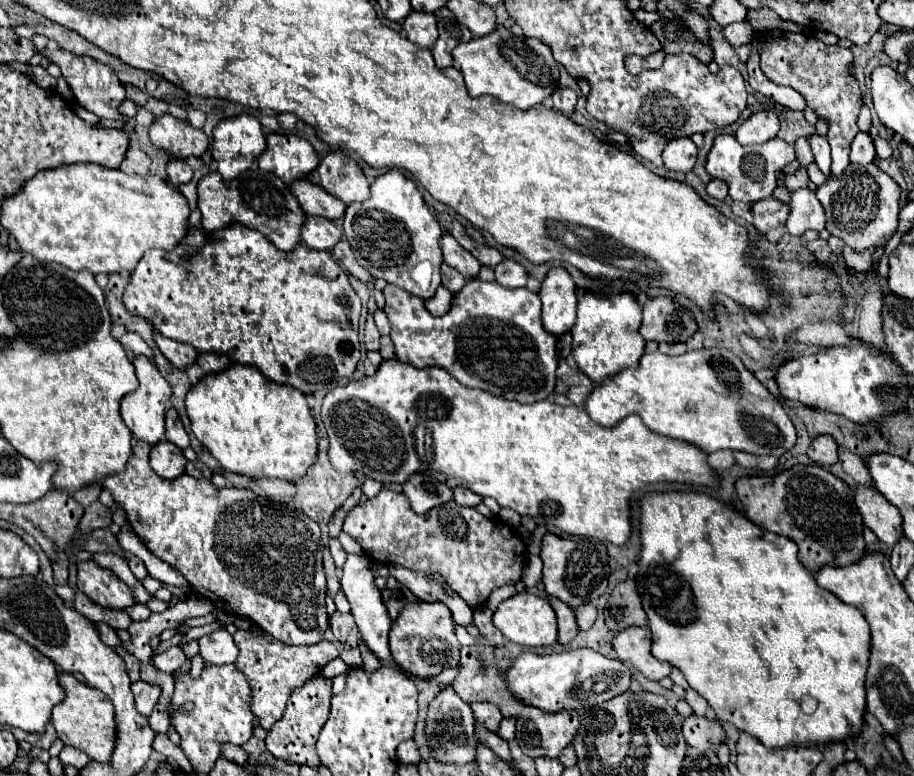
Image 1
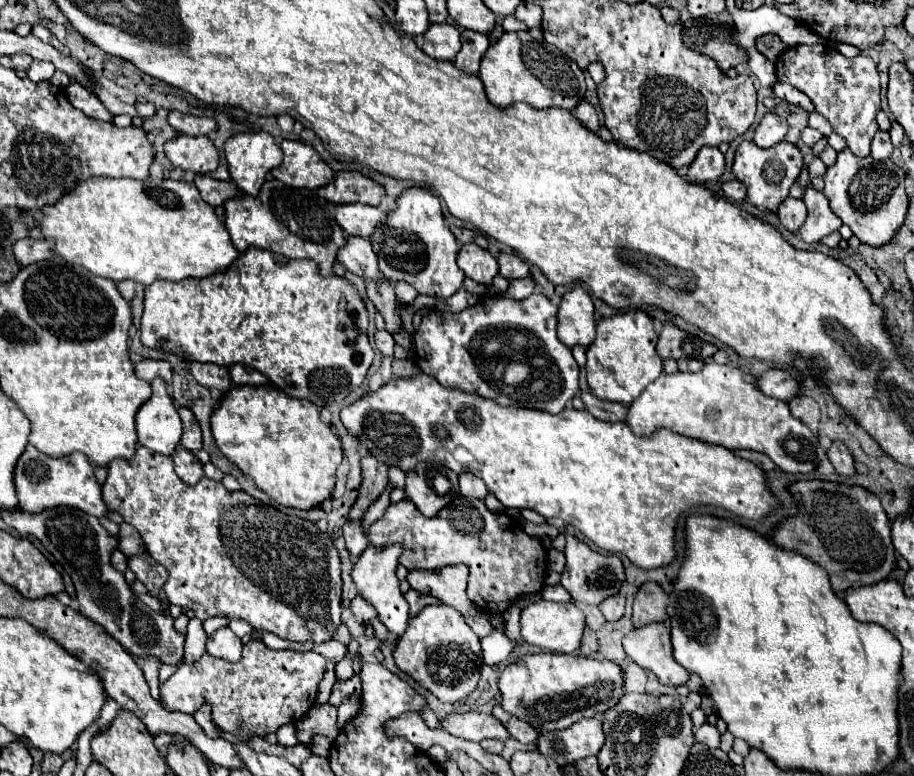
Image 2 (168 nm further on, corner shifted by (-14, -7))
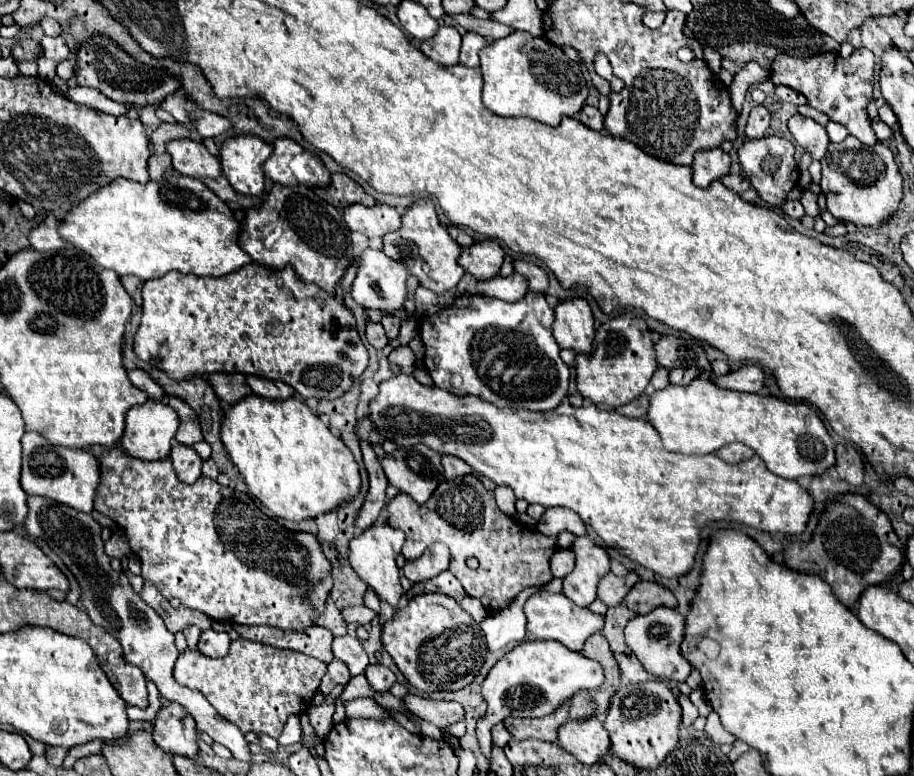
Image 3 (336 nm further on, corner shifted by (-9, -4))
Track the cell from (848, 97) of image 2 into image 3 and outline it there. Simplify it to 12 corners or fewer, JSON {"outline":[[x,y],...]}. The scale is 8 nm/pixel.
{"outline":[[778,54],[770,80],[876,144],[874,54]]}

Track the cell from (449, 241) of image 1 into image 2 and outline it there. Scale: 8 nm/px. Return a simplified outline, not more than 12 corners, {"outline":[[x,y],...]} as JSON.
{"outline":[[475,243],[461,247],[457,263],[473,281],[491,285],[495,257]]}

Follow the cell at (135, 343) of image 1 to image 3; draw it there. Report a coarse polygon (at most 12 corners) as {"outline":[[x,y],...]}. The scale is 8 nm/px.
{"outline":[[140,368],[128,370],[128,378],[136,388],[162,402],[166,392]]}

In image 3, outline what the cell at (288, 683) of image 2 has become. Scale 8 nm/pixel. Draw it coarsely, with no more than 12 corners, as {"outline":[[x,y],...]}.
{"outline":[[250,640],[178,656],[178,684],[278,738],[326,664]]}

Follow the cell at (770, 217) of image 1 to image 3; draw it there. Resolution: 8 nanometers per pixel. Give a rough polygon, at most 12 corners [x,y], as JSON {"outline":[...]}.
{"outline":[[784,202],[782,210],[792,220],[804,216],[800,202]]}

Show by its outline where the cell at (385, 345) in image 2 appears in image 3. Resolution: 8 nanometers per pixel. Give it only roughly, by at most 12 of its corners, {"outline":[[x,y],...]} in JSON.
{"outline":[[366,324],[366,340],[376,350],[388,342],[382,324]]}

